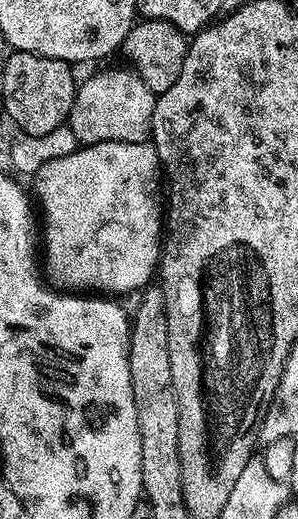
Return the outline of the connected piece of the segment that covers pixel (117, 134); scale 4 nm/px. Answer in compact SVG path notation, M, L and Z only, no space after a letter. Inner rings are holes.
M133 70L98 71L91 79L77 84L74 104L70 110L68 128L79 144L120 141L144 143L151 134L150 118L154 112L156 96Z

